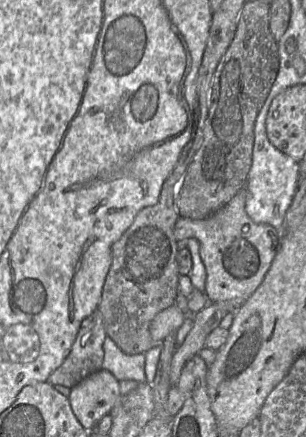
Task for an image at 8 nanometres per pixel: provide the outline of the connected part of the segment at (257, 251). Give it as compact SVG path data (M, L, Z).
M246 190L238 191L222 208L201 219L179 217L174 236L177 241L195 238L206 270L205 294L210 302L233 304L238 310L261 284L279 247L282 230L255 223L245 211Z

